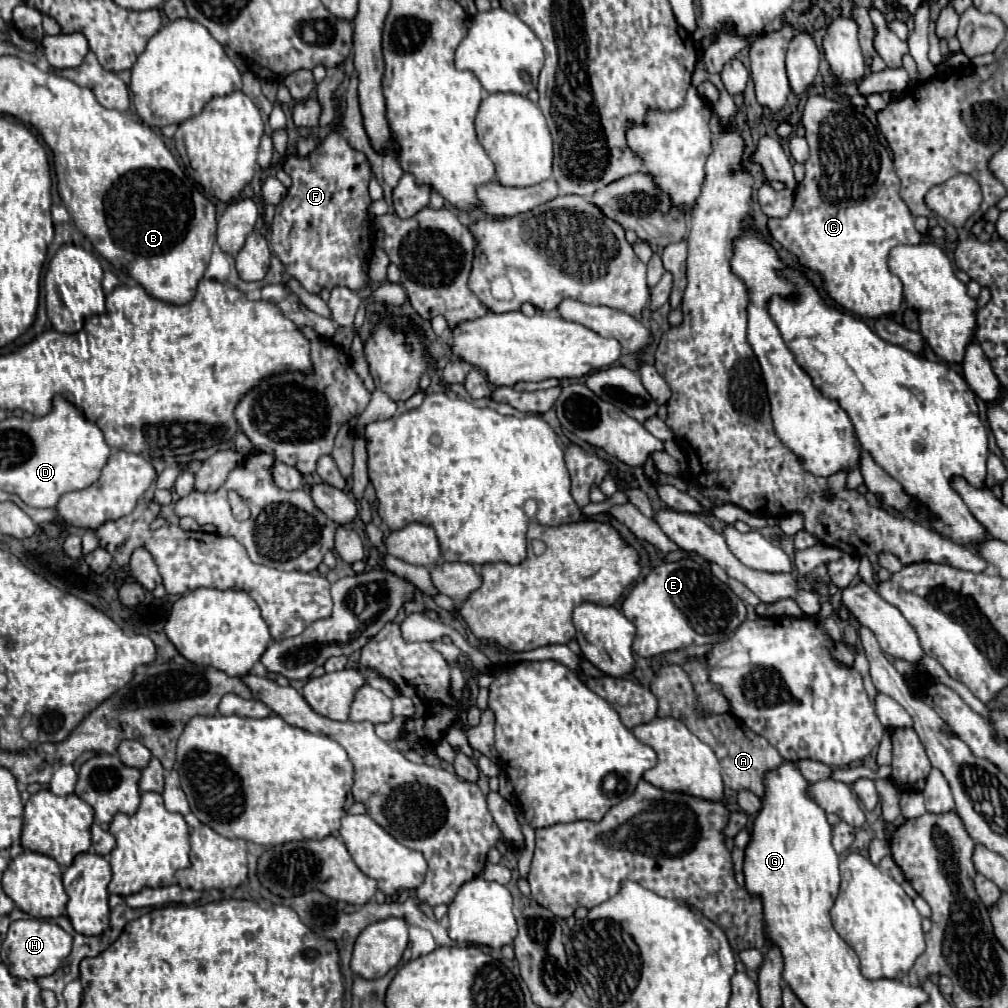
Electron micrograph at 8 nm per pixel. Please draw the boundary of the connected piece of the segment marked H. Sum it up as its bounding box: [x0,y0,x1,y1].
[1,919,73,979]

